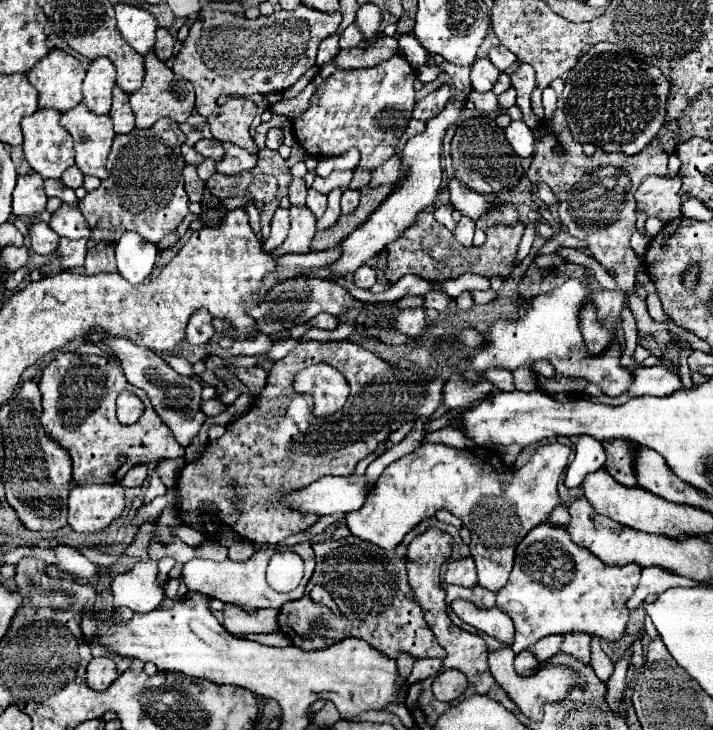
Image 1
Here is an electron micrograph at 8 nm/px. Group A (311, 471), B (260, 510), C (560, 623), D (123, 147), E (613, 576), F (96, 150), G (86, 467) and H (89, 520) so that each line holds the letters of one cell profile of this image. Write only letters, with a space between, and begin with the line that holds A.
A B
C E
D
F
G
H

